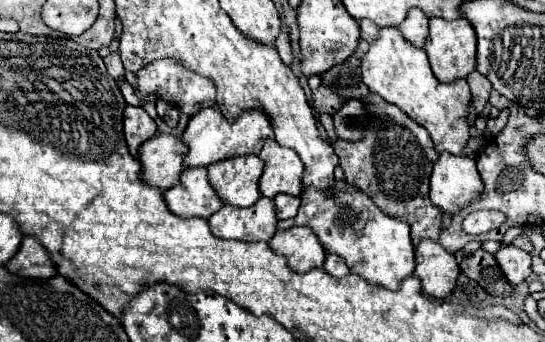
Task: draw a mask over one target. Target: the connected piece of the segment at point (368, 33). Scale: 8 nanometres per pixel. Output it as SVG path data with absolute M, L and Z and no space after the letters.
M362 20L362 38L372 44L378 38L378 26L370 20Z

